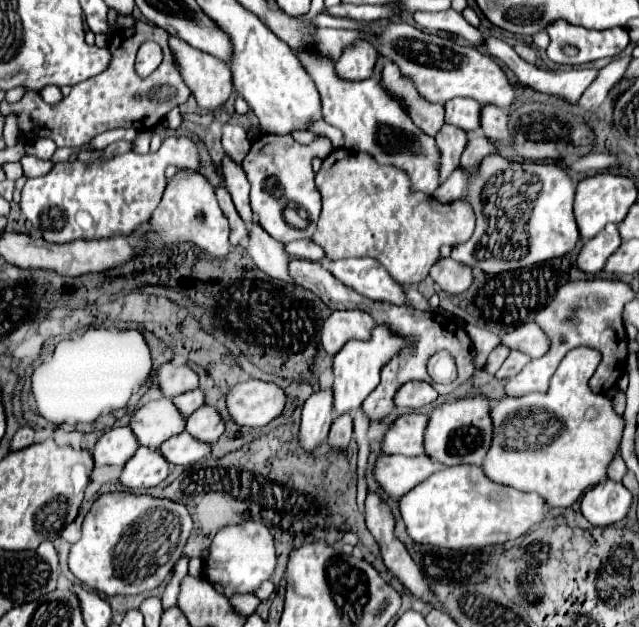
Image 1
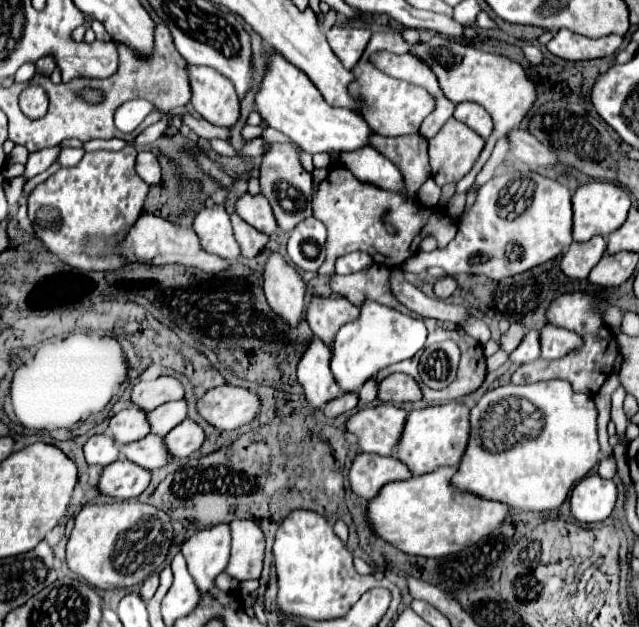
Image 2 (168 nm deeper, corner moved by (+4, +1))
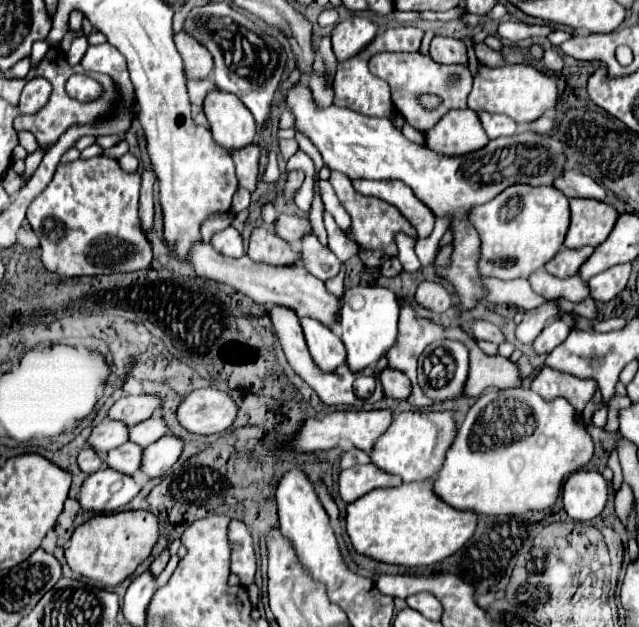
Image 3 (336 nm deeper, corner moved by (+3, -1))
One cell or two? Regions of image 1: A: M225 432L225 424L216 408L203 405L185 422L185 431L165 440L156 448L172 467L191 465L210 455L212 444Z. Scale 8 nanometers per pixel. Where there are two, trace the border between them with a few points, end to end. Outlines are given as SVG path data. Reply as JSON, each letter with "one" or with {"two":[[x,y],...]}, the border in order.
{"A":{"two":[[185,431],[195,439],[205,441],[211,445]]}}

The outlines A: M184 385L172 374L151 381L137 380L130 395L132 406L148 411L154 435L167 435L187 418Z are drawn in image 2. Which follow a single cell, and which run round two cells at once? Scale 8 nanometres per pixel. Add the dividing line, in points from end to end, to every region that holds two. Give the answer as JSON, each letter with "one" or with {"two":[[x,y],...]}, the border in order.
{"A":{"two":[[183,398],[165,401],[148,412]]}}

